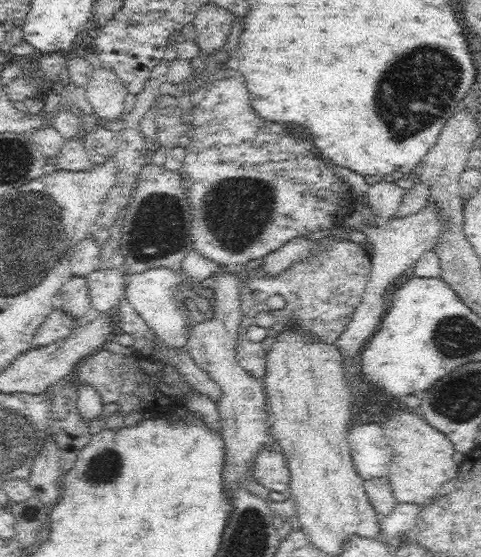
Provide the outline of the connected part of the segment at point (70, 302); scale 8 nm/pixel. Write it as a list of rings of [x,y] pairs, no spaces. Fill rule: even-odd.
[[[72,275],[60,289],[64,298],[63,310],[79,321],[92,308],[87,279],[83,276]]]

